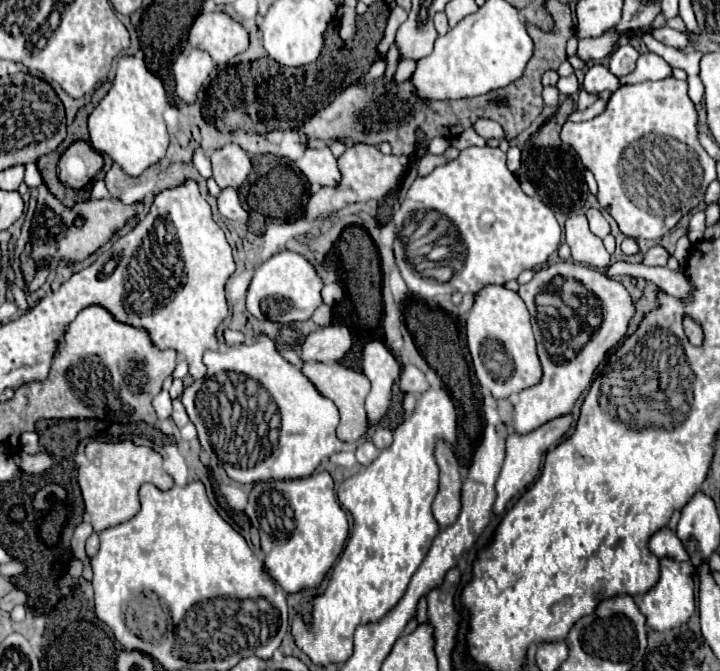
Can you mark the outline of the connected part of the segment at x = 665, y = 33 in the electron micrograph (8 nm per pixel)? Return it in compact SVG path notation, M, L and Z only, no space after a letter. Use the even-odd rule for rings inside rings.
M660 28L660 30L654 30L654 38L666 46L674 46L678 50L684 50L688 44L692 44L688 30L680 32L680 30L672 30L672 28Z

